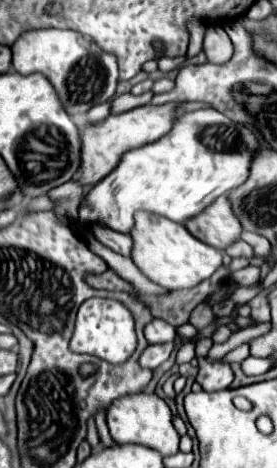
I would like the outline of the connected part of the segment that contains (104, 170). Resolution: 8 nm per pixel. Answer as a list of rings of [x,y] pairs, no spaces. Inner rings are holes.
[[[167,102],[161,106],[145,104],[139,108],[133,108],[123,114],[109,114],[101,124],[95,126],[85,126],[81,130],[81,142],[83,142],[83,166],[81,174],[75,176],[81,184],[95,184],[101,178],[105,178],[121,160],[121,156],[127,150],[141,148],[149,142],[155,142],[163,138],[167,132],[171,132],[175,120],[179,114],[179,104],[177,102]]]

